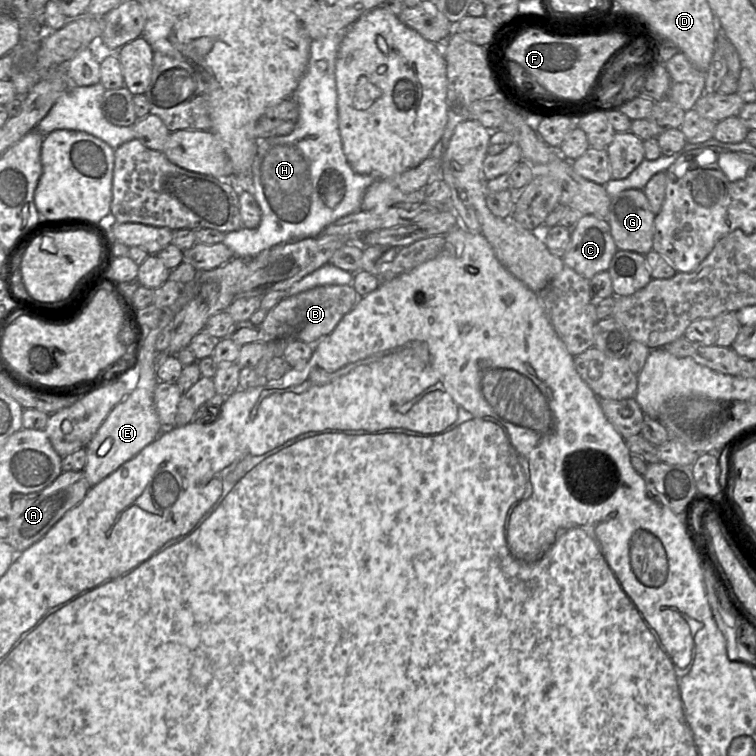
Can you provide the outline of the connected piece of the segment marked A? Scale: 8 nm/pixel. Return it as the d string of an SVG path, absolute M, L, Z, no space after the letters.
M63 471L48 487L40 492L29 495L14 495L13 514L7 519L9 526L9 534L4 540L9 543L16 554L23 552L37 541L39 541L62 517L63 515L78 505L91 488L83 471Z

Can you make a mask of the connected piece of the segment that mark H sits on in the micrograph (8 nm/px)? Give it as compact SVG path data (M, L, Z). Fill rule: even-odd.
M336 33L312 40L307 69L290 97L297 102L299 108L299 117L294 130L288 135L270 137L259 142L258 151L252 163L249 186L239 189L249 189L254 195L261 209L261 222L254 229L242 227L226 233L222 243L233 252L235 257L252 258L278 244L318 237L331 223L361 211L365 191L377 180L371 174L355 173L350 167L342 147L338 126L335 65L343 34ZM328 176L336 183L335 188L332 188L331 191L325 187L325 184L329 182L326 180Z

